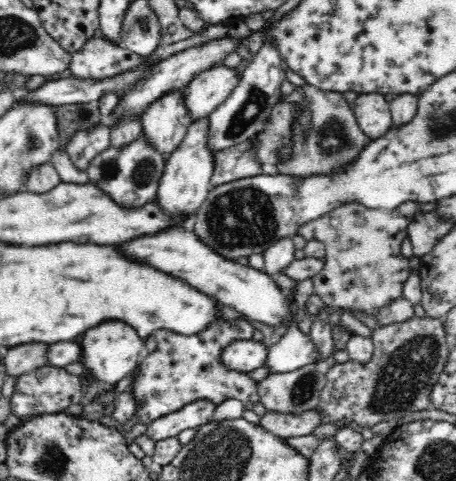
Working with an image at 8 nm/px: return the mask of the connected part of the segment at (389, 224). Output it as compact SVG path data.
M350 202L344 206L338 206L336 210L332 210L330 214L326 214L324 218L318 218L314 222L304 224L299 230L299 235L303 236L306 241L314 240L322 242L326 248L326 267L322 272L312 277L313 292L328 307L337 306L340 309L349 310L355 314L370 314L376 316L384 306L390 306L394 300L402 300L404 298L404 284L410 276L411 258L406 258L401 252L401 245L408 236L406 230L410 226L410 222L414 220L419 211L418 202L404 202L397 209L386 210L370 210L362 204Z

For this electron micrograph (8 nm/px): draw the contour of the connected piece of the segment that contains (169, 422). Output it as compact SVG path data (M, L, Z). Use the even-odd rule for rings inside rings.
M208 401L194 402L184 408L165 414L147 425L147 436L158 442L170 437L176 437L182 430L202 427L211 419L216 404Z

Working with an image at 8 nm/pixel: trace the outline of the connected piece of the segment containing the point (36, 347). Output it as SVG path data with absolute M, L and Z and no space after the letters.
M23 344L4 349L1 363L5 375L18 378L31 370L46 365L46 344Z

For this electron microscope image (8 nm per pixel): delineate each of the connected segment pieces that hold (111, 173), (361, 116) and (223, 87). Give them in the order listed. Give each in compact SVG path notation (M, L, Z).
M141 136L137 142L122 149L109 147L101 154L98 154L88 166L86 172L90 177L89 183L108 195L110 200L117 203L122 208L142 208L148 202L156 199L156 194L164 174L164 165L167 158L158 155L150 143Z
M382 93L358 94L354 102L358 125L370 140L382 138L393 128L389 102Z
M213 67L198 74L183 89L183 104L192 123L206 119L237 85L234 69Z

